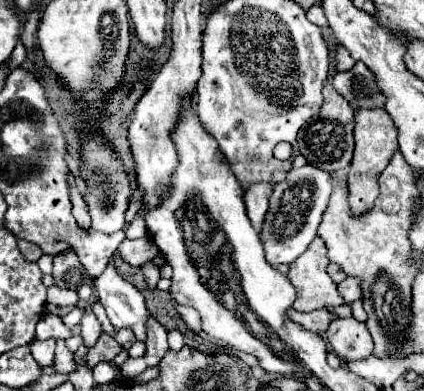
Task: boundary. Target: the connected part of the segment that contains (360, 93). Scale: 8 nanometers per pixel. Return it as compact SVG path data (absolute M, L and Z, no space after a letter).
M357 61L345 73L335 73L333 87L353 109L385 109L385 95L379 91L375 75L363 61Z

